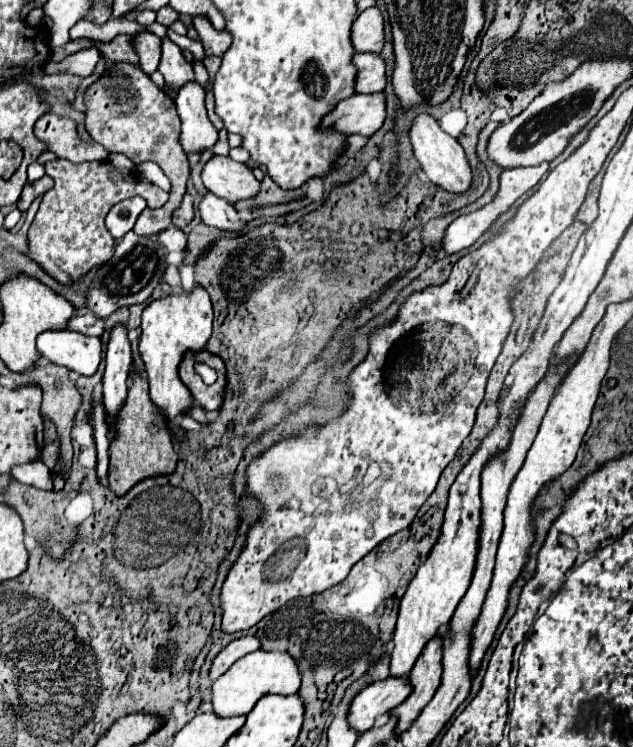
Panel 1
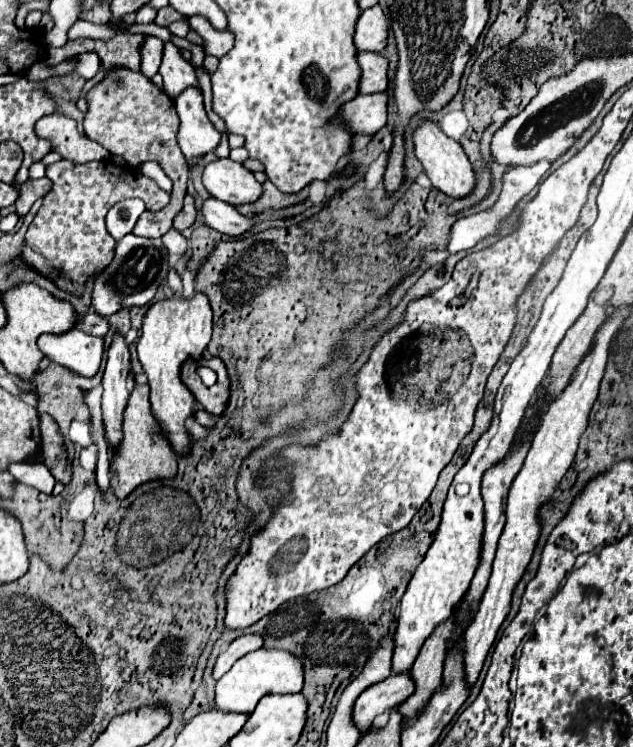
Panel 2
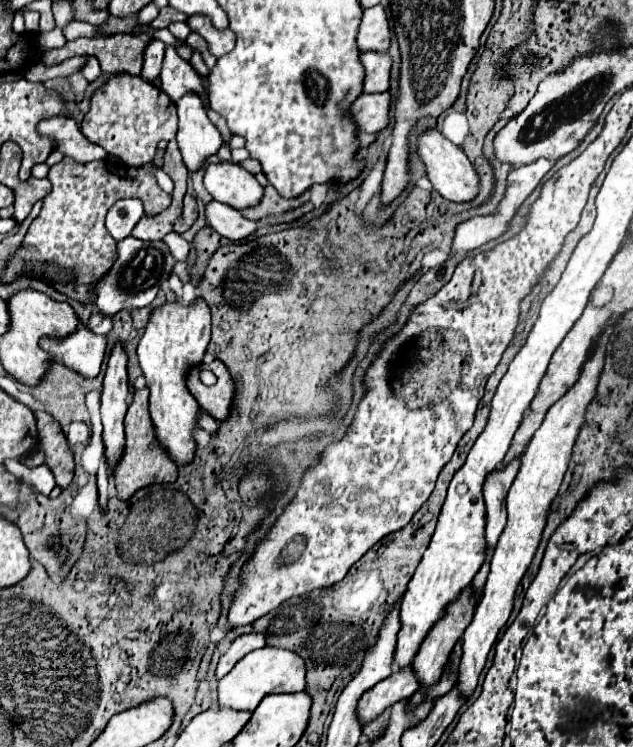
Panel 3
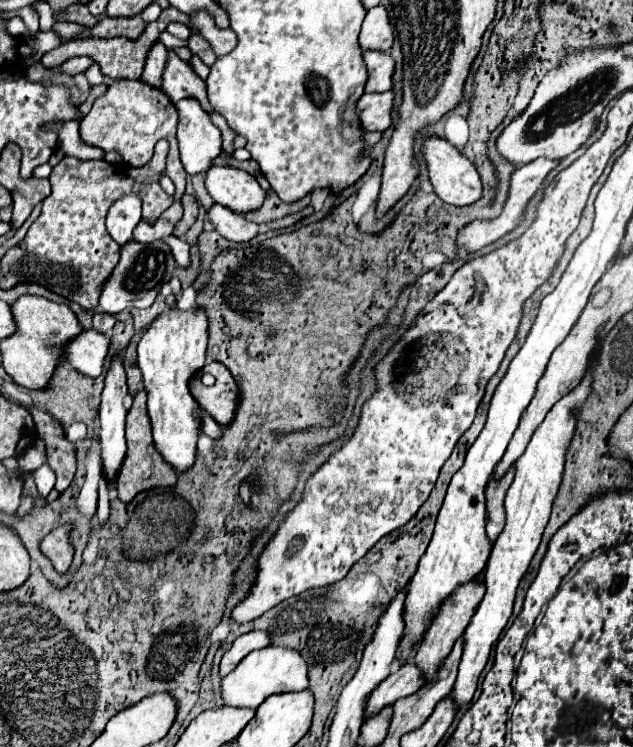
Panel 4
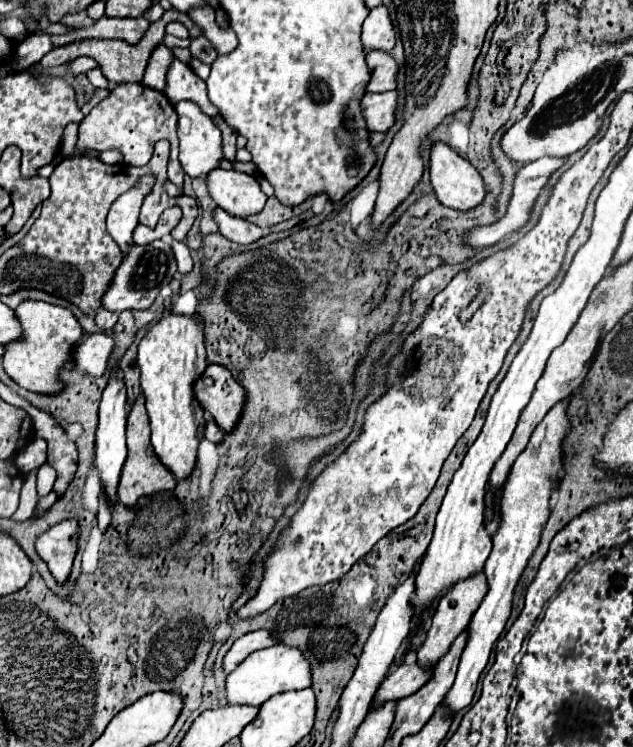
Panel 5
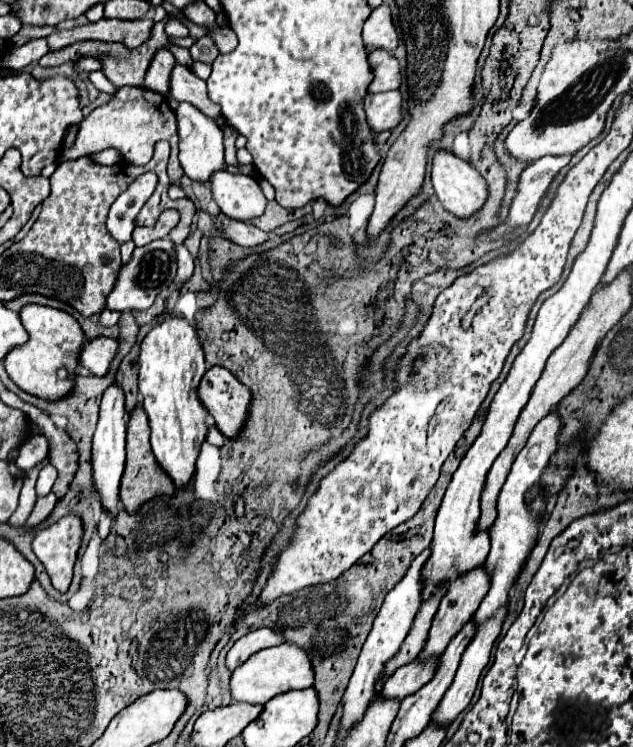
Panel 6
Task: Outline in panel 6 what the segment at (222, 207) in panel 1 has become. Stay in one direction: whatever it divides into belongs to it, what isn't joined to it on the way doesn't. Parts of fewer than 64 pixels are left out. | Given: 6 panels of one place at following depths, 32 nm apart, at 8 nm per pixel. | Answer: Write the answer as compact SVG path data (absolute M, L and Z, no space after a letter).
M220 214L220 218L222 218L222 222L224 222L224 232L226 232L226 236L228 236L232 242L244 246L244 248L256 248L256 246L260 246L260 244L264 244L264 242L268 240L268 234L262 232L262 230L258 230L258 228L252 226L252 224L224 218L224 214Z

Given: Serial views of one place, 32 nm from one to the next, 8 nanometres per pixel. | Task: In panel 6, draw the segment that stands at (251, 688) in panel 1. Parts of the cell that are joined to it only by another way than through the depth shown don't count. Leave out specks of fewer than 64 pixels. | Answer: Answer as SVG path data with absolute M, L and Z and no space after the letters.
M284 642L280 646L272 646L252 654L242 666L238 666L230 678L230 692L234 702L250 702L250 704L266 704L270 698L284 694L288 690L302 690L314 684L314 670L308 654L300 650L300 646L292 642Z

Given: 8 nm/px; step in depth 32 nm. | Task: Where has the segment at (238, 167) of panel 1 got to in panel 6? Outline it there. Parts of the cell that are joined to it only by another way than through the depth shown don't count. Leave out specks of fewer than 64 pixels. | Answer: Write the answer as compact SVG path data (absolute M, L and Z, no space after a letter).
M216 172L210 180L210 190L222 214L232 220L250 222L262 216L266 208L266 198L252 176Z

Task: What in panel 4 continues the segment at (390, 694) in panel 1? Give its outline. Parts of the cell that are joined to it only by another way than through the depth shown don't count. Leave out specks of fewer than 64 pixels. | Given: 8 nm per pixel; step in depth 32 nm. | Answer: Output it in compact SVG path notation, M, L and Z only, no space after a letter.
M412 662L400 666L384 682L380 682L380 686L372 692L366 704L366 716L372 716L380 712L380 708L394 704L396 700L404 696L410 696L412 692L418 692L422 686L424 686L422 672Z

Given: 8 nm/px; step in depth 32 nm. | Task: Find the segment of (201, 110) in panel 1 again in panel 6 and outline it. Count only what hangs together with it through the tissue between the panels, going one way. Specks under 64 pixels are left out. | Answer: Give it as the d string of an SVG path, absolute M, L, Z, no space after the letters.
M180 102L176 120L178 120L178 134L180 134L180 164L184 168L184 174L194 182L208 184L214 172L226 170L222 130L216 126L214 120L204 116L196 106L188 102Z

